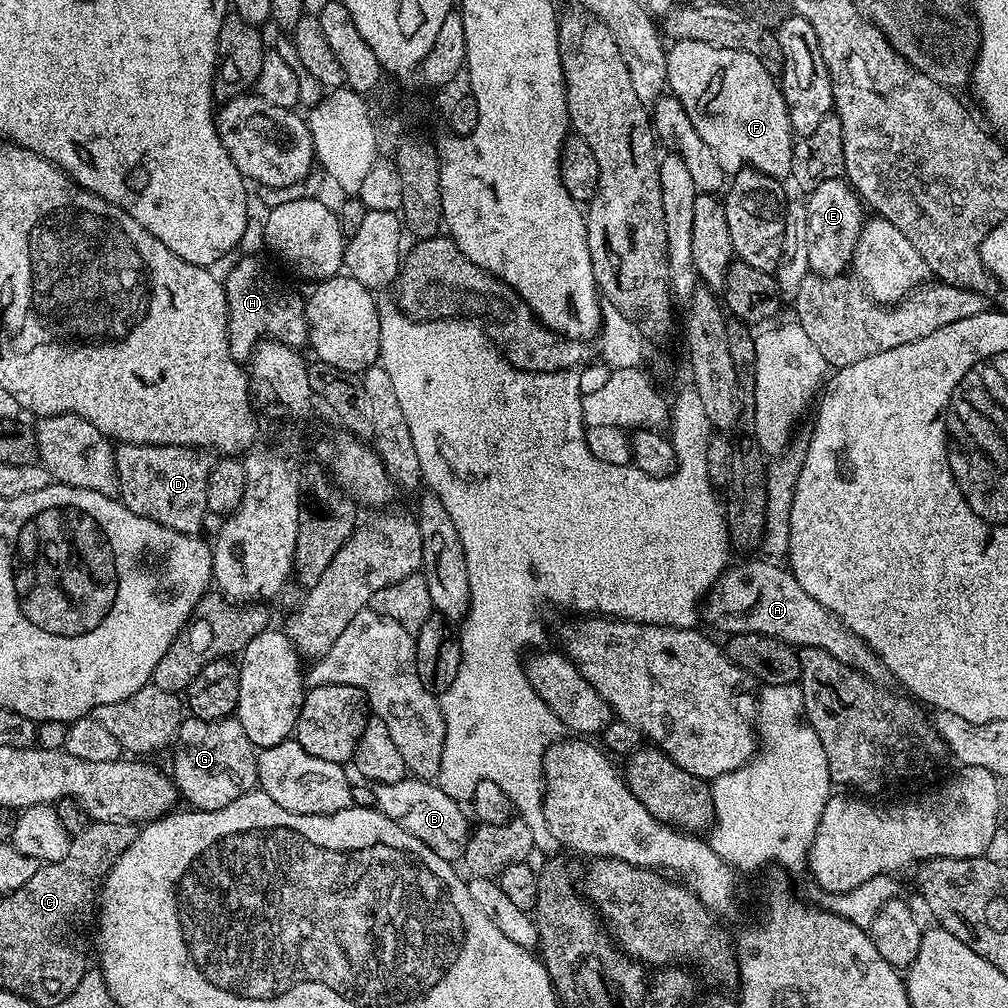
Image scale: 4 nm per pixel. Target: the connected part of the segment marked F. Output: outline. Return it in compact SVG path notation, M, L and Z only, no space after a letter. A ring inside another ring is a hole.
M678 40L675 41L674 47L671 49L668 58L668 88L671 95L678 98L678 102L682 102L682 106L686 110L686 114L690 118L690 122L694 126L694 130L698 130L698 134L702 134L702 142L706 142L706 146L710 146L710 150L714 150L714 158L718 158L718 166L722 166L725 174L735 174L742 168L756 168L759 172L766 173L767 176L784 178L792 171L792 145L794 143L794 133L790 126L790 118L786 110L786 102L784 95L780 92L780 86L777 77L766 70L766 66L758 58L754 58L754 54L746 54L738 50L726 50L718 46L710 46L706 42L698 42L697 40Z

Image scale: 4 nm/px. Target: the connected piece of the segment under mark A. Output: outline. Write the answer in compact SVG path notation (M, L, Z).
M759 559L748 560L745 564L733 563L725 568L702 601L703 623L705 620L713 624L723 634L756 632L760 636L778 638L797 650L821 648L826 650L826 654L834 654L838 662L877 682L889 675L888 668L877 658L876 651L858 638L858 634L851 632L833 612L826 610L822 602L814 602L814 598L798 586L798 578L794 578L791 570L779 563Z

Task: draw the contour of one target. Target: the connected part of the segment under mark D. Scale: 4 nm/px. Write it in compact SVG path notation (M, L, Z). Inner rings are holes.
M120 444L116 448L116 469L120 483L118 499L134 510L134 514L142 514L142 518L150 518L182 534L197 535L203 529L209 511L206 486L210 482L213 463L213 453L207 448L191 448L185 444Z

